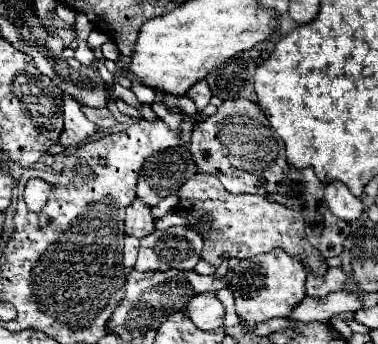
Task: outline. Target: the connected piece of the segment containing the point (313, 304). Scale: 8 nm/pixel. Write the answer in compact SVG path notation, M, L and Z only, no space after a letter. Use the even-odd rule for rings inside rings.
M334 291L332 295L326 295L324 299L312 299L306 297L288 319L312 323L312 321L330 321L336 315L342 313L356 313L362 309L362 297L358 293L350 291Z

